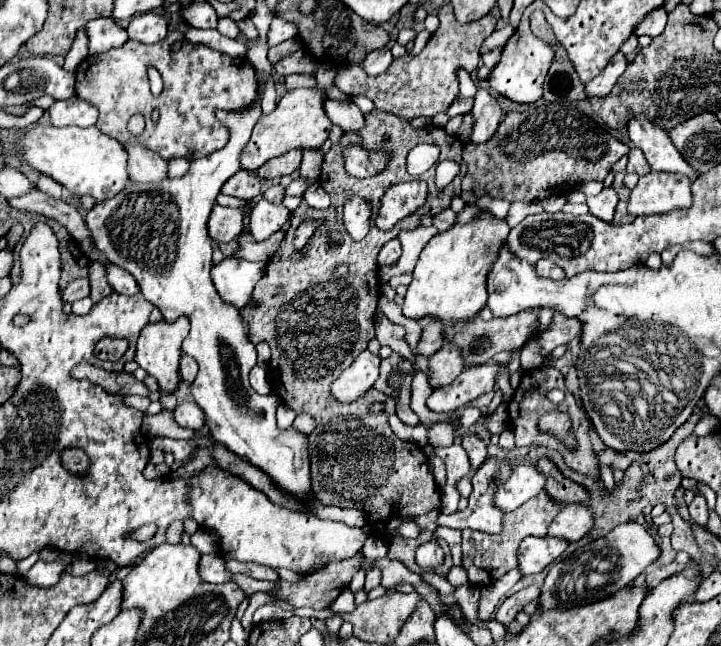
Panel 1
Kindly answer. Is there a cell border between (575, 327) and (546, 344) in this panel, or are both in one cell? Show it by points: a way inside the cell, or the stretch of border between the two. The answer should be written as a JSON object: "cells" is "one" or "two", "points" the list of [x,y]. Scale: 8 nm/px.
{"cells":"one","points":[[560,336]]}

